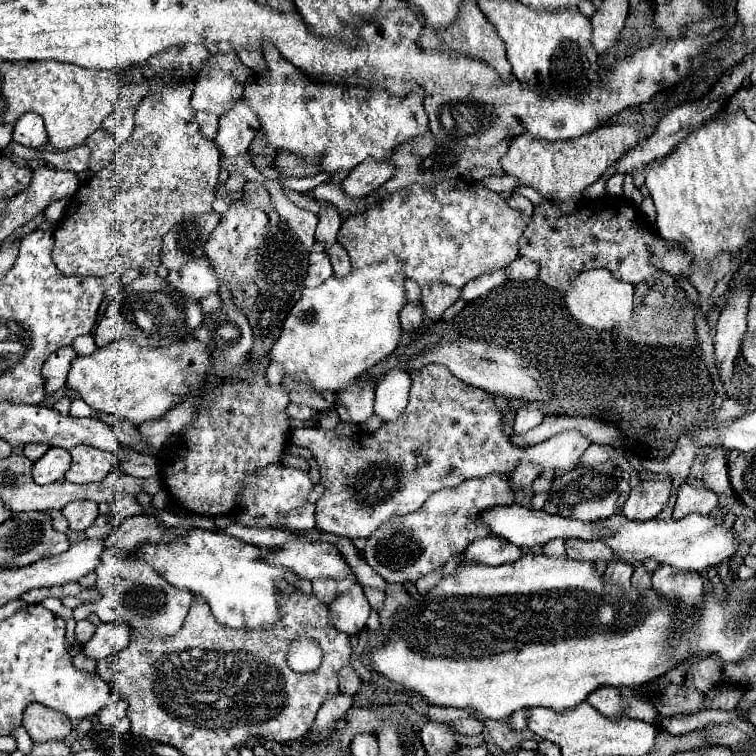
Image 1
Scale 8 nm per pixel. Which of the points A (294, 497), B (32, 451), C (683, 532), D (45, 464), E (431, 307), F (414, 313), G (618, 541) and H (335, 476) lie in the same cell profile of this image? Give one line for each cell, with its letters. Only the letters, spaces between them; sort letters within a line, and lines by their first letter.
A
B
C G
D
E
F
H

